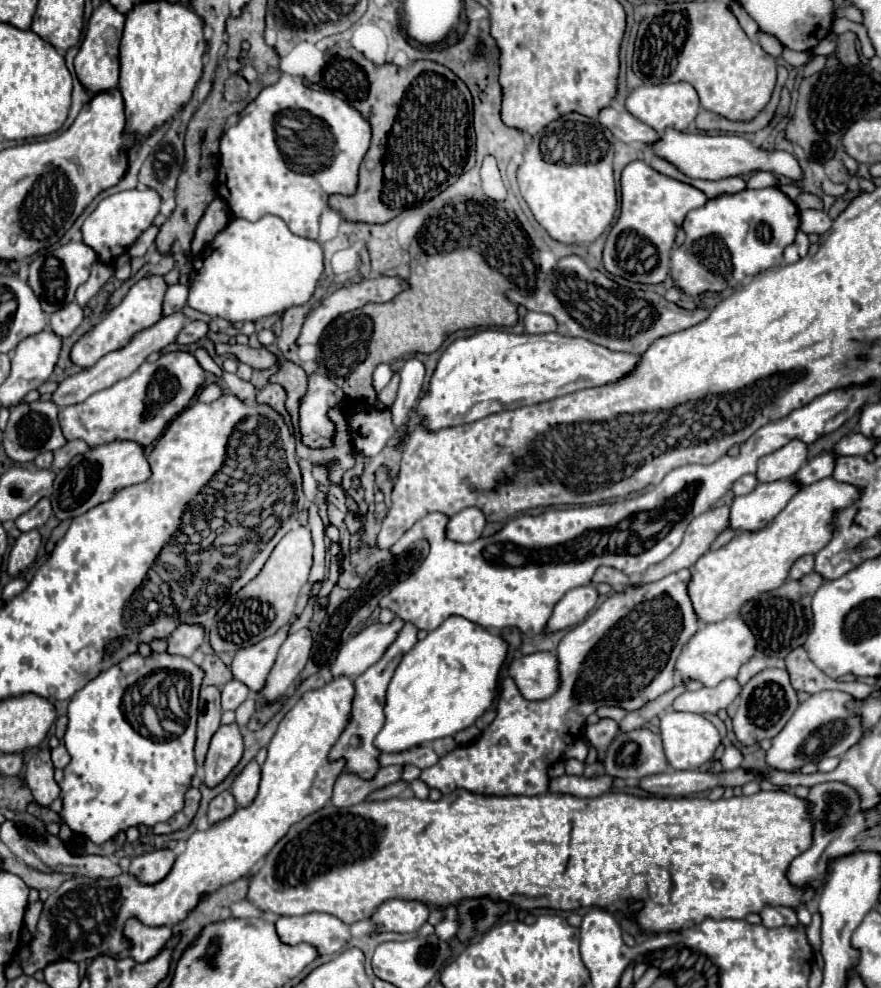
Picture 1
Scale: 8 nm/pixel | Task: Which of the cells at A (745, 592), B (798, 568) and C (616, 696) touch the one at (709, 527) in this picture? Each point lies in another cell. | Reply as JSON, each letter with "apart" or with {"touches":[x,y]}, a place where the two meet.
{"A":{"touches":[699,558]},"B":"apart","C":{"touches":[660,578]}}

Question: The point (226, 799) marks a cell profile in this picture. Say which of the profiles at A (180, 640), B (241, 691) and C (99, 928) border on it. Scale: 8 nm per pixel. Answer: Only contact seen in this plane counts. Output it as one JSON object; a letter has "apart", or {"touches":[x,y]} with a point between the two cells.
{"A":"apart","B":"apart","C":{"touches":[225,818]}}

